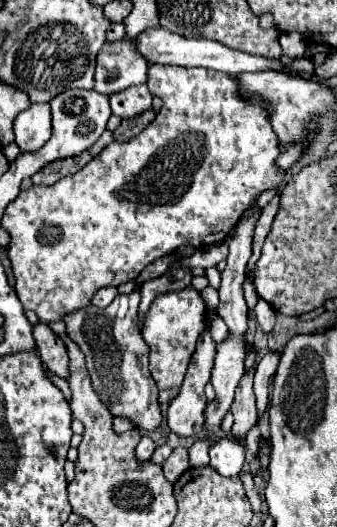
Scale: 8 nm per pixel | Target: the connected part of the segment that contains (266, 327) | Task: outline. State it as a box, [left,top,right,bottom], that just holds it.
[255,298,276,334]

